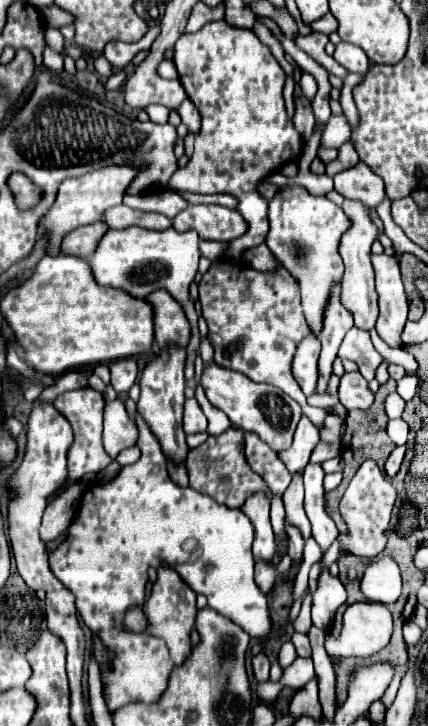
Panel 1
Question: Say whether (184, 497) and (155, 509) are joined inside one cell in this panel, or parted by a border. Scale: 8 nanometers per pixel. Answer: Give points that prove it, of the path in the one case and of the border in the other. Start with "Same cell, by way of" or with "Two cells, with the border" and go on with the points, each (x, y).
Same cell, by way of (169, 522)

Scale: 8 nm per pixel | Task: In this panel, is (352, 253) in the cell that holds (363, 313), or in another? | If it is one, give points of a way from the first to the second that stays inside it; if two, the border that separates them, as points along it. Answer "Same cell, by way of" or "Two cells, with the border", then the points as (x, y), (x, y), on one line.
Same cell, by way of (359, 283)

